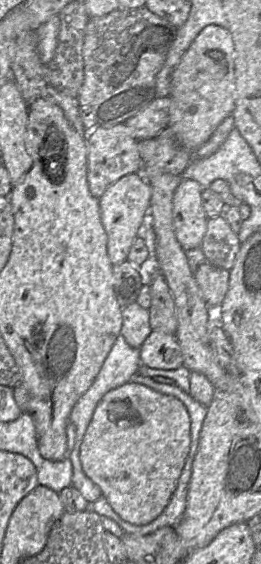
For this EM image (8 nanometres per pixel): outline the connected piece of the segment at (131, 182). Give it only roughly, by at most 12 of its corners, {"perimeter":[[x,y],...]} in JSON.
{"perimeter":[[141,173],[99,198],[113,265],[127,260],[148,221],[151,187]]}

